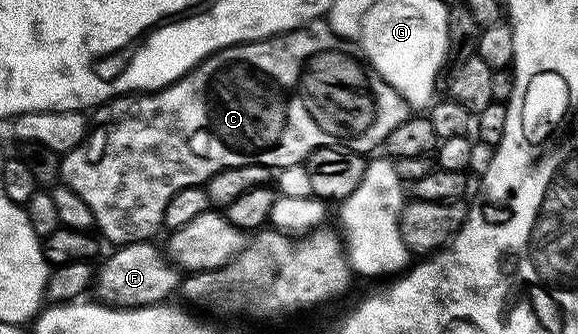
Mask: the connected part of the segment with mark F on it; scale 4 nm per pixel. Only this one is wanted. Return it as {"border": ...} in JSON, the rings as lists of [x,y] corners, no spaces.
{"border":[[[155,242],[125,243],[94,275],[94,295],[99,302],[118,308],[154,307],[163,304],[172,294],[177,294],[182,283],[182,271],[163,250],[155,247]]]}

